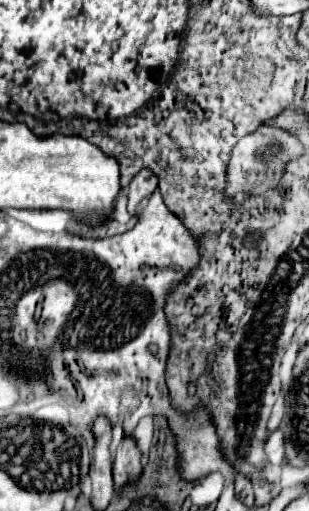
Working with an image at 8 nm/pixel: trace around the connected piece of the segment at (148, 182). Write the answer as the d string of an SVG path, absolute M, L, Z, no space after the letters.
M143 168L141 172L137 172L133 176L131 184L129 184L129 194L127 194L129 196L129 206L127 206L127 210L133 214L137 204L139 204L139 200L143 196L147 196L147 194L153 194L157 184L159 184L159 180L157 180L155 172L149 172L149 168Z

